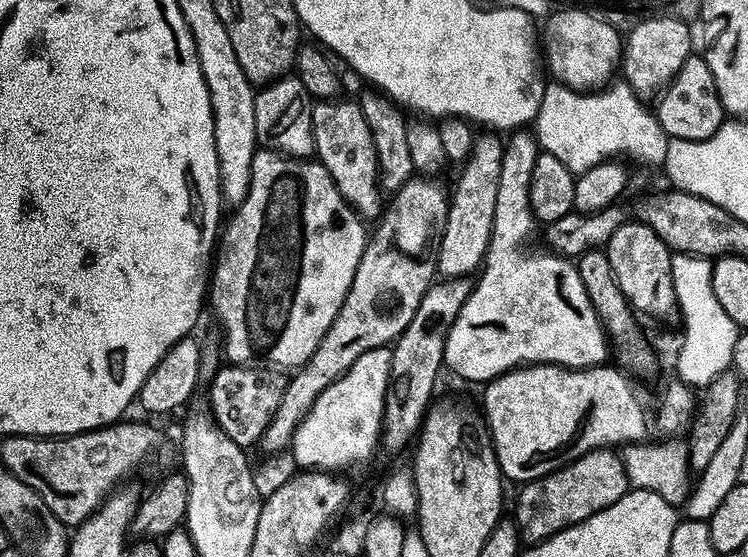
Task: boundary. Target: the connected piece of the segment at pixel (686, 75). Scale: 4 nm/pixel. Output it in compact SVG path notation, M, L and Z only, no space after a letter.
M693 56L687 60L686 66L676 75L668 91L659 97L656 106L654 115L663 126L665 134L674 139L702 143L703 140L713 138L726 121L718 86L714 86L714 74L702 56Z

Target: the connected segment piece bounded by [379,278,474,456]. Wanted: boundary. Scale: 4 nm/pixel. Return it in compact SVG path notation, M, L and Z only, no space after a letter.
M448 278L433 284L426 298L422 298L422 306L418 306L414 322L410 322L404 335L392 348L390 382L386 390L384 407L384 430L380 433L379 443L379 447L386 455L398 455L408 443L408 447L413 443L414 437L420 434L424 420L434 404L432 395L436 392L440 372L445 371L444 351L448 335L458 314L462 314L462 306L466 306L473 287L473 281L468 278Z

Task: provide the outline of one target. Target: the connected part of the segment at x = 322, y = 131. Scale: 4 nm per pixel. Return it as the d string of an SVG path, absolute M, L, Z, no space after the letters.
M345 98L326 100L313 107L314 142L319 163L330 170L330 178L338 186L342 198L365 222L379 221L386 208L385 193L380 186L378 154L374 150L374 138L359 103L352 104Z

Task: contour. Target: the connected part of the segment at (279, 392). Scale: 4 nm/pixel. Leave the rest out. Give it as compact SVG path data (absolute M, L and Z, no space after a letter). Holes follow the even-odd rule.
M236 366L231 369L228 380L217 378L211 381L212 405L210 411L217 424L239 448L252 450L261 443L263 436L270 429L282 404L286 380L280 374L271 371L259 372L256 366ZM276 375L276 376L271 376Z

